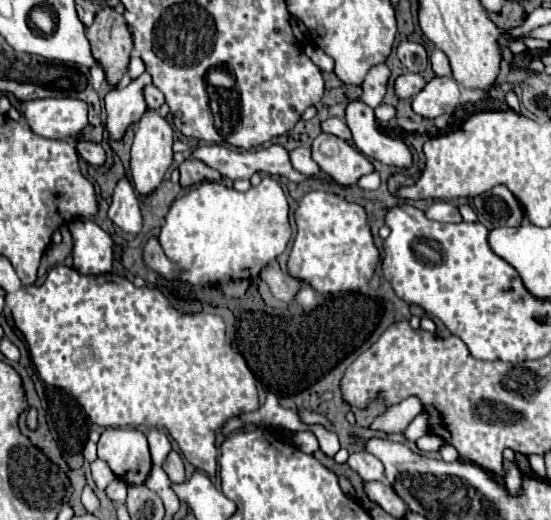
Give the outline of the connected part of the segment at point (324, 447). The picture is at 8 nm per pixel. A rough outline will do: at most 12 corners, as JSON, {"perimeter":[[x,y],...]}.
{"perimeter":[[307,423],[305,429],[317,437],[321,451],[333,457],[339,439],[319,423]]}

